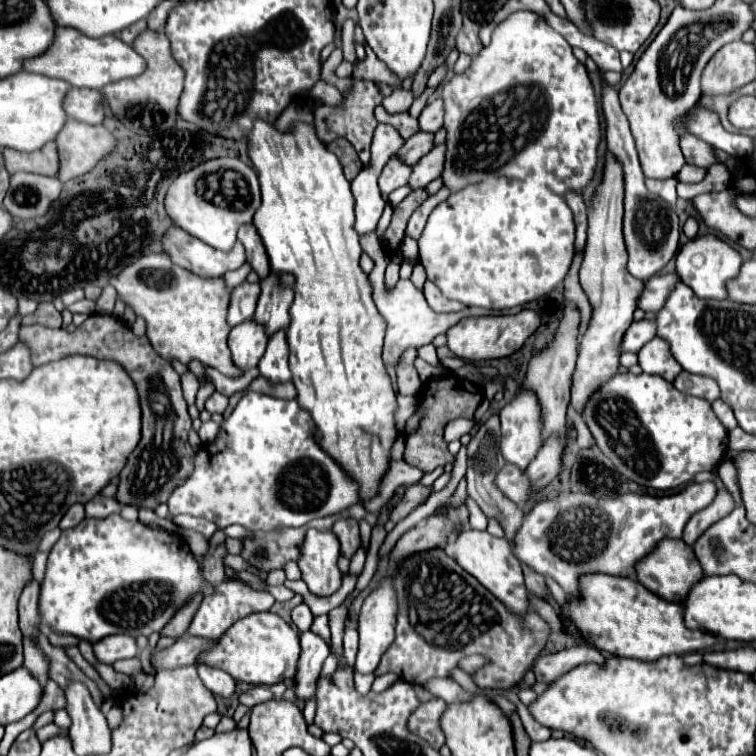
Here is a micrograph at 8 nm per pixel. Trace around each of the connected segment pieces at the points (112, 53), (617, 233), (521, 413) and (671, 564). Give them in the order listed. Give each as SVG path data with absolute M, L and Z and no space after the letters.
M57 27L49 51L45 51L45 55L37 55L37 59L25 59L23 69L67 81L73 87L87 87L101 91L105 85L113 81L141 75L141 69L145 69L145 61L141 55L133 51L131 45L125 45L117 35L105 35L93 39L71 27Z
M611 151L605 153L605 169L601 183L597 185L591 201L589 201L589 231L587 231L587 247L583 265L579 271L581 287L589 297L593 307L591 321L587 331L579 343L577 367L573 373L571 385L571 407L575 411L583 411L589 395L593 395L601 383L609 381L619 369L621 355L621 337L633 323L633 313L637 309L637 301L643 293L645 283L629 275L627 271L627 251L624 243L621 223L623 223L623 167L615 159Z
M521 389L519 395L515 395L499 413L501 417L501 451L507 463L515 463L521 469L527 469L527 465L535 459L535 455L539 453L539 449L543 447L543 413L541 413L541 405L539 399L533 391L529 389Z
M661 539L653 547L653 551L649 551L641 559L641 563L635 565L635 571L637 571L637 581L641 585L645 585L649 591L653 591L655 595L659 595L661 599L671 601L671 603L681 603L685 599L687 591L703 577L701 565L697 563L693 549L681 539Z

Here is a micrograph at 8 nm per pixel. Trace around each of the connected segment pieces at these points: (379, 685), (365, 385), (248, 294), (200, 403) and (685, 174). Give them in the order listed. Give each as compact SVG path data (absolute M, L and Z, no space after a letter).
M385 673L385 675L379 675L377 679L375 679L375 683L373 683L373 691L385 691L387 687L391 687L391 683L393 681L397 681L399 677L395 675L395 673Z
M257 119L247 135L249 157L261 183L261 207L255 213L255 227L265 243L271 267L295 275L295 301L289 309L291 323L287 327L289 369L297 389L297 405L307 411L315 423L317 443L333 461L359 485L359 503L379 495L381 479L391 463L391 447L397 441L397 397L381 359L385 321L371 297L369 277L359 267L361 245L353 229L353 197L349 181L343 175L339 159L317 137L315 127L297 123L295 131L275 131L273 123Z
M243 281L231 291L231 305L229 305L229 325L243 323L245 319L253 317L255 303L259 299L259 283Z
M206 381L205 387L199 387L198 393L196 395L195 405L201 412L205 409L205 401L213 394L215 387L209 381Z
M683 165L683 169L677 173L677 179L683 183L699 183L705 177L705 169L701 167L693 167L693 165Z

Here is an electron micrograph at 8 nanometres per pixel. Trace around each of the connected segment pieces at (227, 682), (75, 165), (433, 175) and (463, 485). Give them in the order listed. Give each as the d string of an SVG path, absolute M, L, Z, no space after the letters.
M199 665L197 673L199 673L203 685L209 691L213 691L215 695L219 695L219 697L231 697L235 693L235 681L225 671L213 669L213 667L207 667L207 665Z
M67 119L55 137L59 153L57 179L63 183L91 171L95 163L115 149L115 137L103 125L87 125Z
M445 141L439 143L437 147L433 147L433 151L429 151L429 155L425 155L415 167L413 167L413 175L409 179L409 185L413 189L419 189L419 187L427 187L433 179L437 179L443 171L443 165L445 165L445 151L447 151L447 145Z
M463 477L457 489L451 496L450 503L453 505L453 507L459 507L461 503L465 502L466 498L467 498L467 482L466 478Z

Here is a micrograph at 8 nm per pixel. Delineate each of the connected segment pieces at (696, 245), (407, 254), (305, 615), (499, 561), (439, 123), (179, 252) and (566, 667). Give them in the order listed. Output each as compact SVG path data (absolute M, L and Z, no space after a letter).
M707 233L707 235L701 235L701 237L687 241L681 247L681 251L677 255L677 273L681 275L681 281L695 291L697 297L701 297L701 299L727 299L725 283L737 275L741 263L743 263L743 259L741 259L739 251L729 241L723 241L717 235Z
M408 236L404 237L401 244L401 250L405 258L411 258L417 260L419 257L419 249L418 249L417 241L411 239Z
M301 603L301 605L297 605L297 607L293 609L291 619L293 619L293 623L297 625L299 631L301 631L301 629L309 629L311 623L313 623L313 613L311 613L309 607L305 607L305 603Z
M465 529L455 541L451 541L445 549L447 557L451 557L459 567L463 567L467 573L471 573L479 583L483 583L485 589L489 589L497 599L501 599L513 613L527 613L529 601L527 601L527 589L523 583L523 571L521 565L517 563L511 545L507 539L499 539L489 535L487 531L475 531L475 529Z
M441 97L427 103L425 109L419 115L421 131L433 131L433 133L439 131L443 127L443 115L445 115L445 109L443 109L443 99Z
M173 225L165 231L163 253L171 257L173 263L201 275L201 277L223 277L227 271L239 269L245 263L243 245L237 241L231 251L219 251L201 239L189 235L181 227Z
M577 645L553 655L541 655L537 657L535 665L533 665L533 673L537 677L537 681L545 681L551 683L555 679L559 679L561 675L565 675L567 671L571 671L577 665L583 663L603 663L605 657L591 645Z

